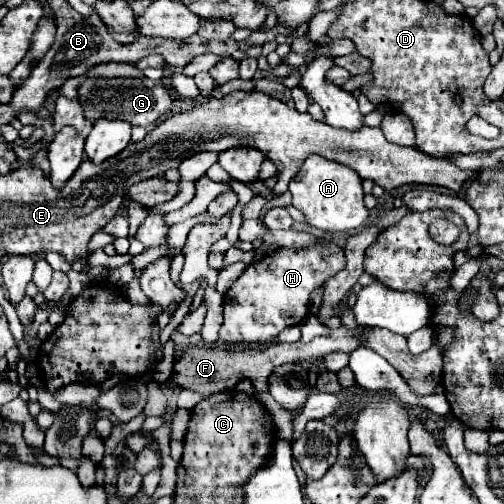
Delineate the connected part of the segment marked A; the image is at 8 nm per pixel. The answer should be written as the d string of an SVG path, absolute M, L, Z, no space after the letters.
M310 156L300 172L290 180L290 194L292 194L292 206L298 208L306 224L326 230L326 232L354 232L366 226L368 222L368 208L364 206L362 198L362 180L354 170L348 166L342 166L334 160L322 158L322 156Z

